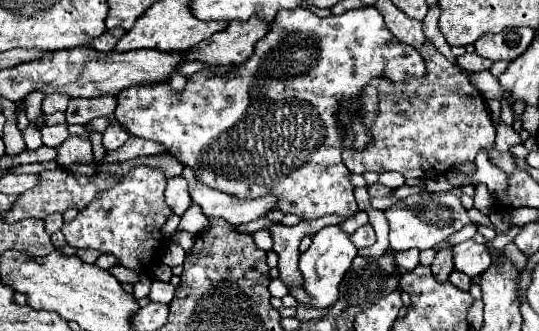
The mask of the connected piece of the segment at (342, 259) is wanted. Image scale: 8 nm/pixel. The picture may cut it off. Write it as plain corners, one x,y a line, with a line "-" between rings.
338,225
324,227
312,237
312,245
300,255
300,271
304,275
304,291
310,293
312,307
328,309
338,299
338,295
340,295
338,285
340,285
344,273
350,269
356,253
358,253
358,249
354,247
350,237

